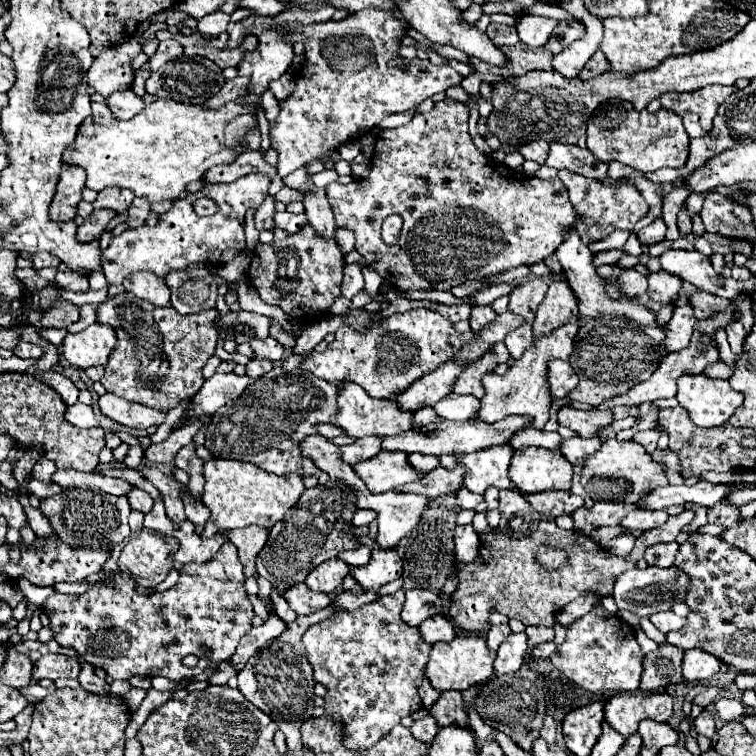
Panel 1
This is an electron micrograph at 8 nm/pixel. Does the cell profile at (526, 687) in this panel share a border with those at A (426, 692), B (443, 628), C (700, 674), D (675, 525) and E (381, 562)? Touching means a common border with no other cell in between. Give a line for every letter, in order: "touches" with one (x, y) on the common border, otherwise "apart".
A: apart
B: apart
C: apart
D: touches (540, 625)
E: apart

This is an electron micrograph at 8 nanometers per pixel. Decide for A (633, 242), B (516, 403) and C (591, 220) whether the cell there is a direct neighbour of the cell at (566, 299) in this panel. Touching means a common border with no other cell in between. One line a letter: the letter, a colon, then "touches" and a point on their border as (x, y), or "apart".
A: apart
B: touches (554, 329)
C: apart

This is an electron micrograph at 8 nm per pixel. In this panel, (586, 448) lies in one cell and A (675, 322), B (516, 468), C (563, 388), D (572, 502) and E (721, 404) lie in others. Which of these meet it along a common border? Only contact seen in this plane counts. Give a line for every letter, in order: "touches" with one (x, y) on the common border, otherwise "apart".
A: apart
B: touches (566, 459)
C: apart
D: apart
E: apart

